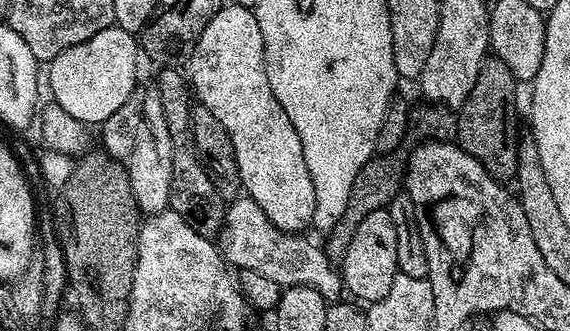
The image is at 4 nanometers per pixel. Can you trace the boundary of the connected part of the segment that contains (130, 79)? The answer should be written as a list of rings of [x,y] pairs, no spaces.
[[[117,25],[100,29],[96,37],[88,37],[72,49],[64,49],[55,59],[49,60],[50,95],[53,102],[64,113],[76,121],[87,125],[100,125],[136,89],[138,79],[138,59],[140,60],[140,43],[131,32],[120,29]]]

